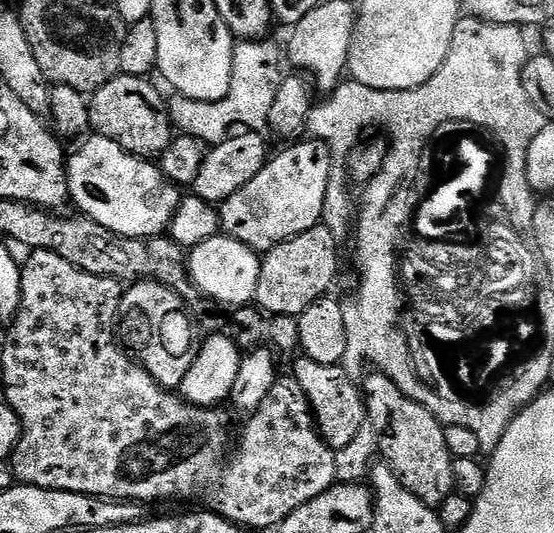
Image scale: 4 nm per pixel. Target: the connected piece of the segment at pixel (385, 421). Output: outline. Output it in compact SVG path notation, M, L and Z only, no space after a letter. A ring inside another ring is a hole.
M371 372L367 379L362 379L361 389L367 403L369 426L377 435L377 450L384 454L386 465L405 484L409 492L427 506L439 507L451 494L456 493L454 480L454 462L445 444L443 423L419 403L410 399L388 374Z

